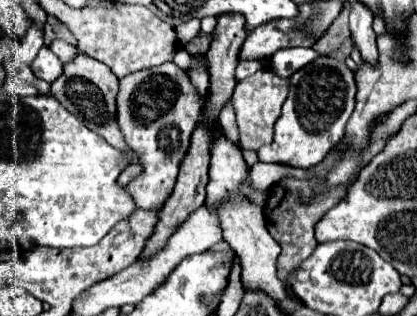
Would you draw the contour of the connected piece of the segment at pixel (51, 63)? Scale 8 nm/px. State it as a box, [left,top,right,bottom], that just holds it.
[31,47,63,83]

